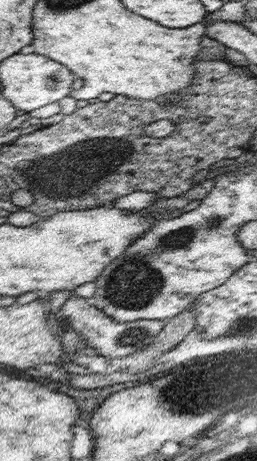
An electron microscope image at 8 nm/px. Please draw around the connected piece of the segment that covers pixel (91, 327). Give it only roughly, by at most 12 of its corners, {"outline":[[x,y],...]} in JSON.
{"outline":[[75,293],[68,328],[108,360],[149,347],[164,326],[119,323]]}

